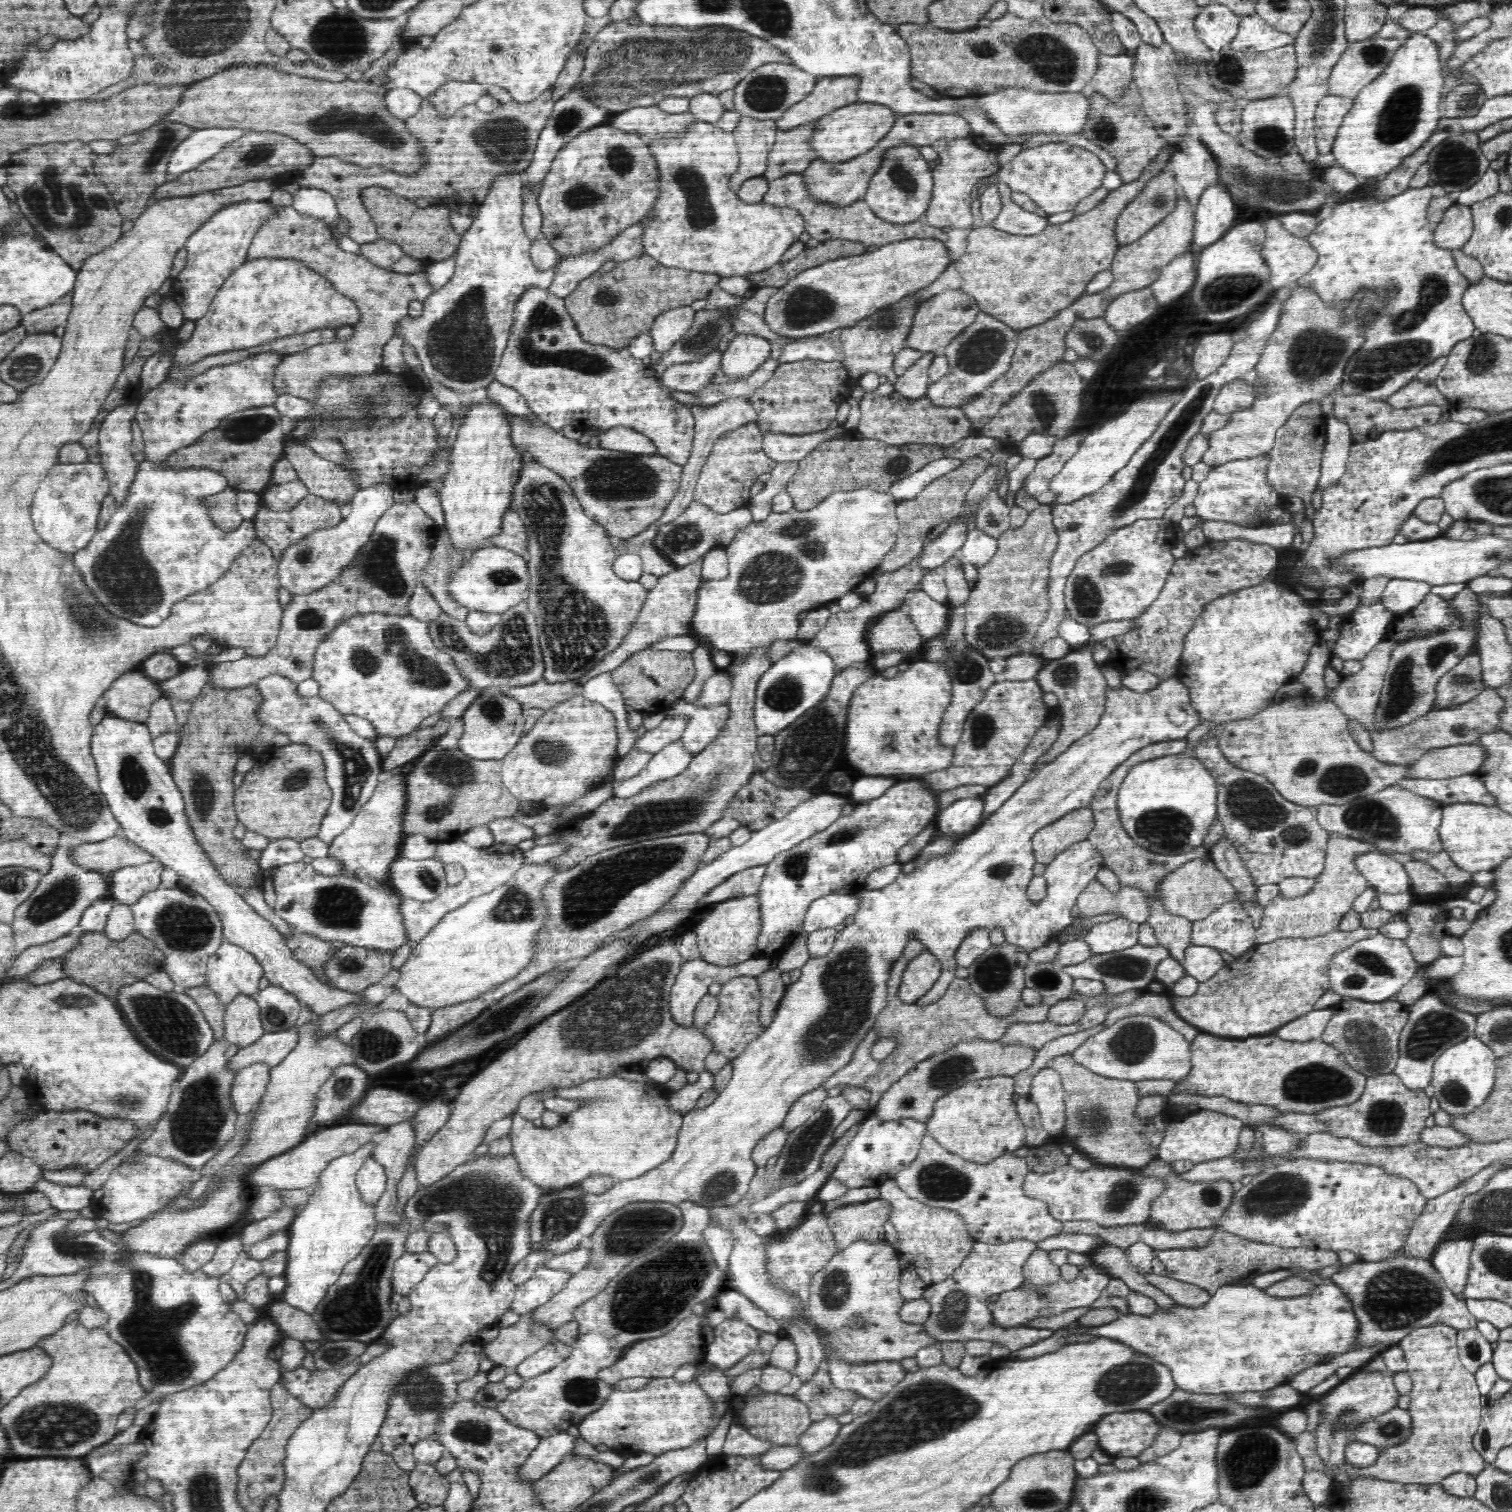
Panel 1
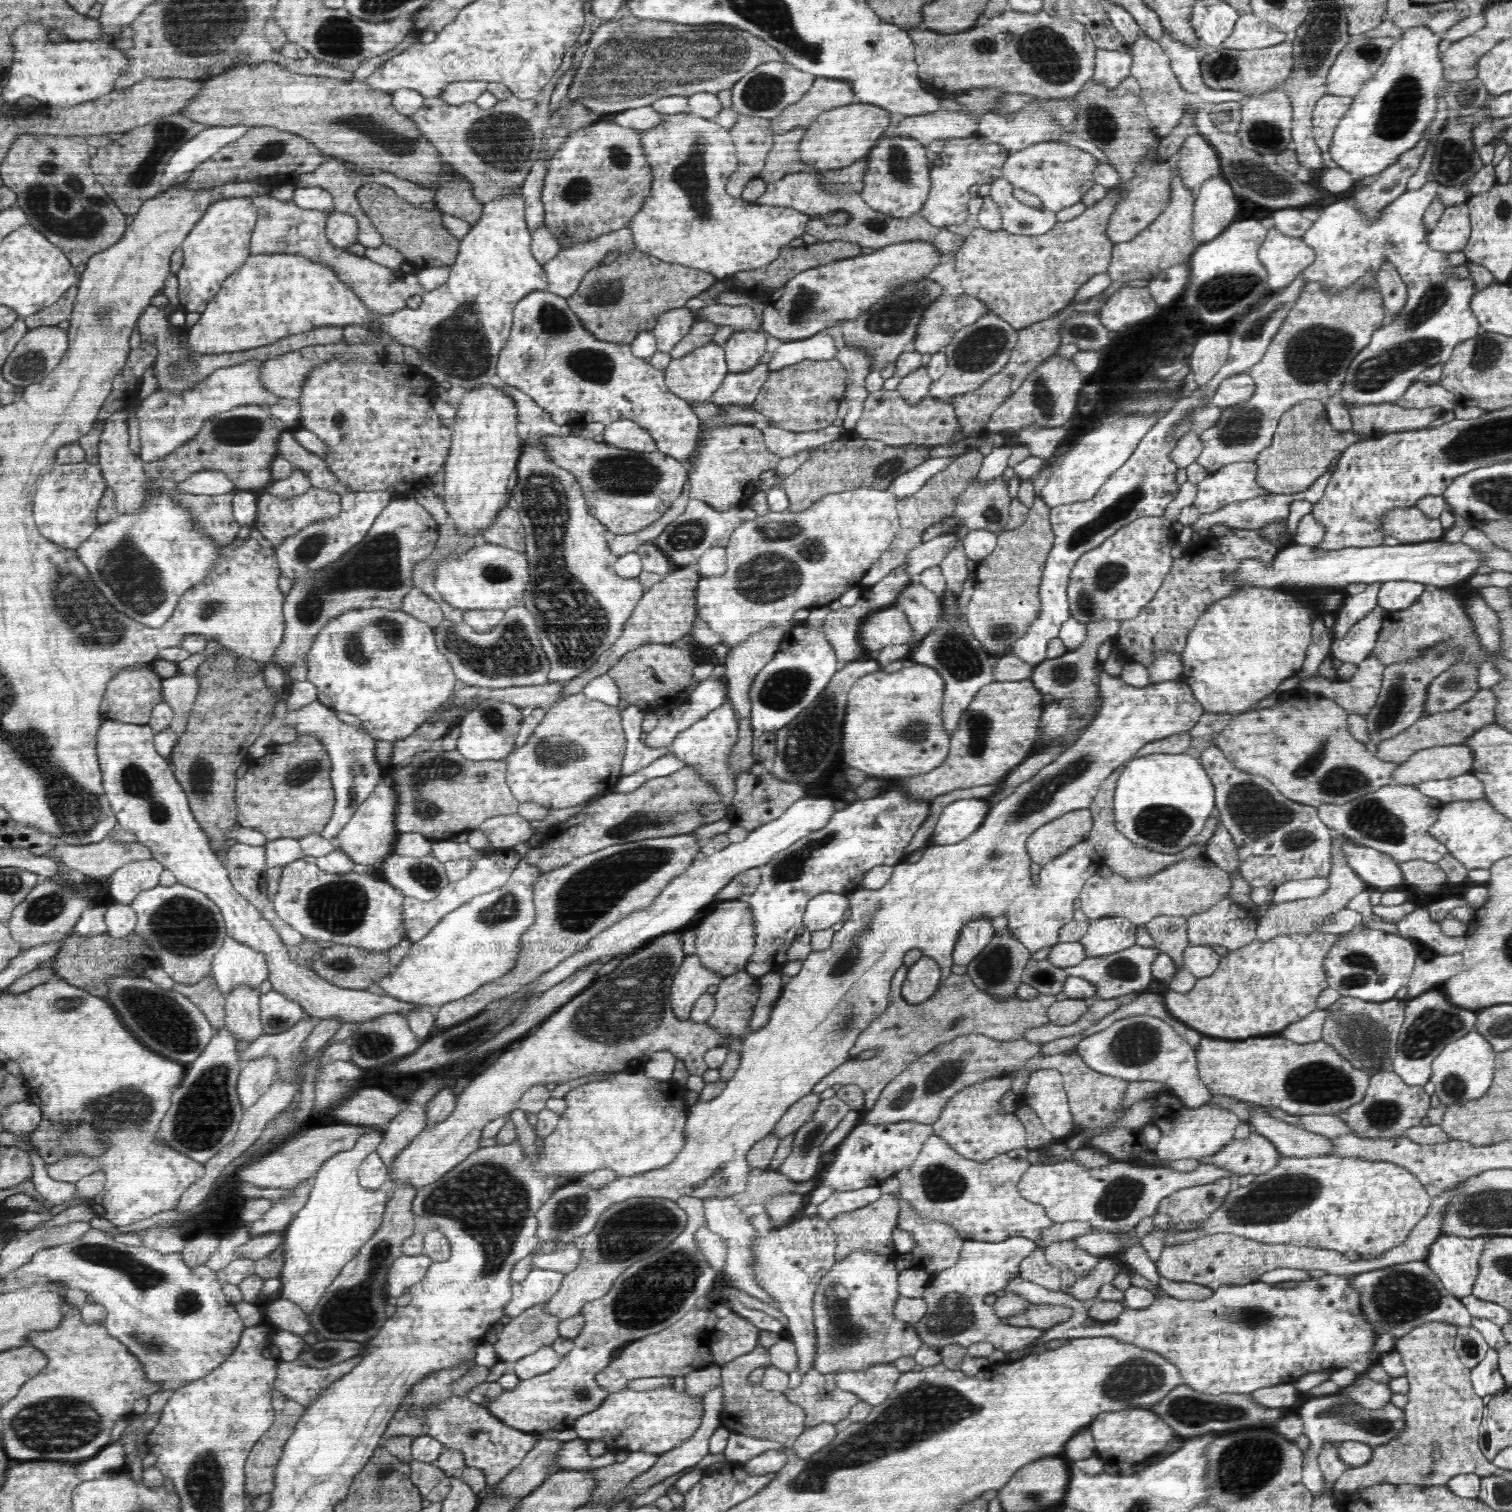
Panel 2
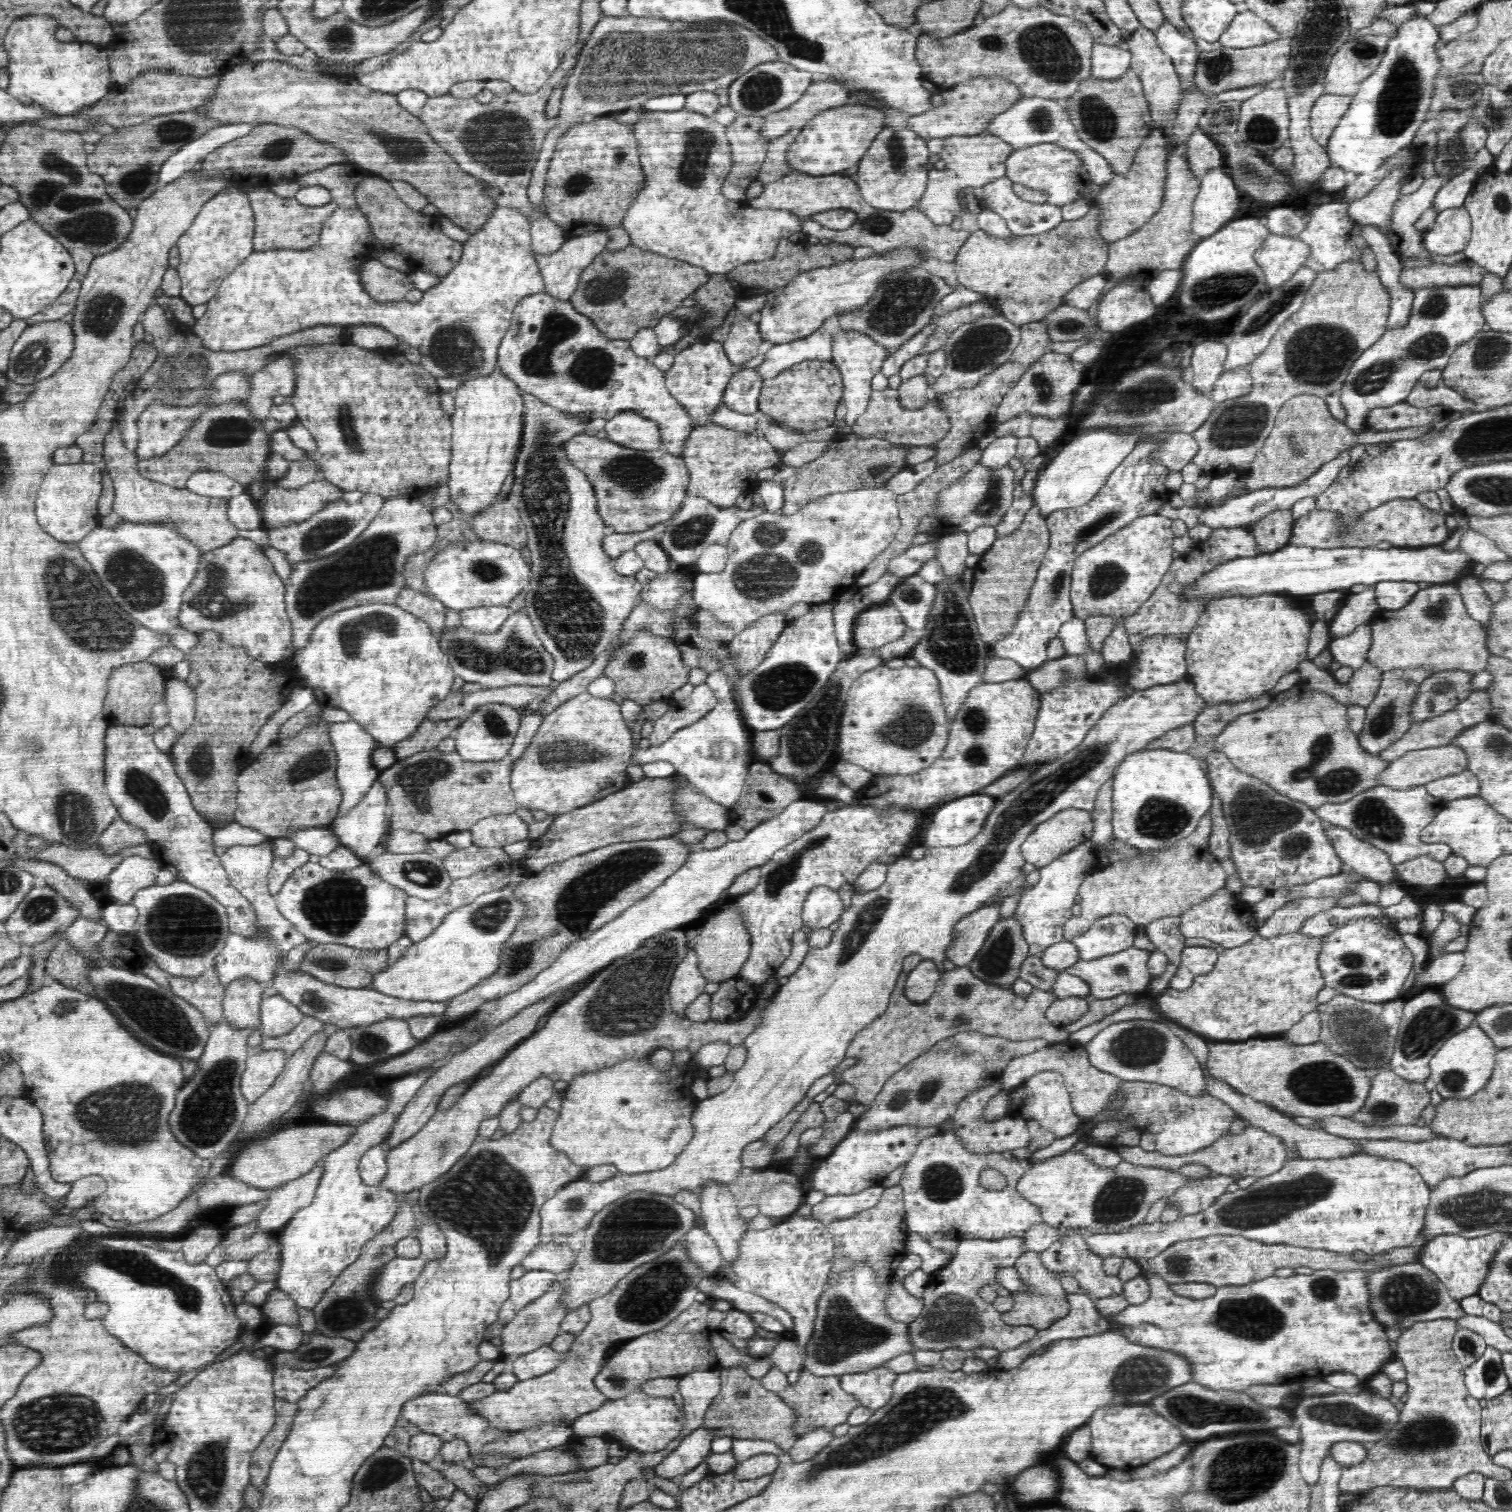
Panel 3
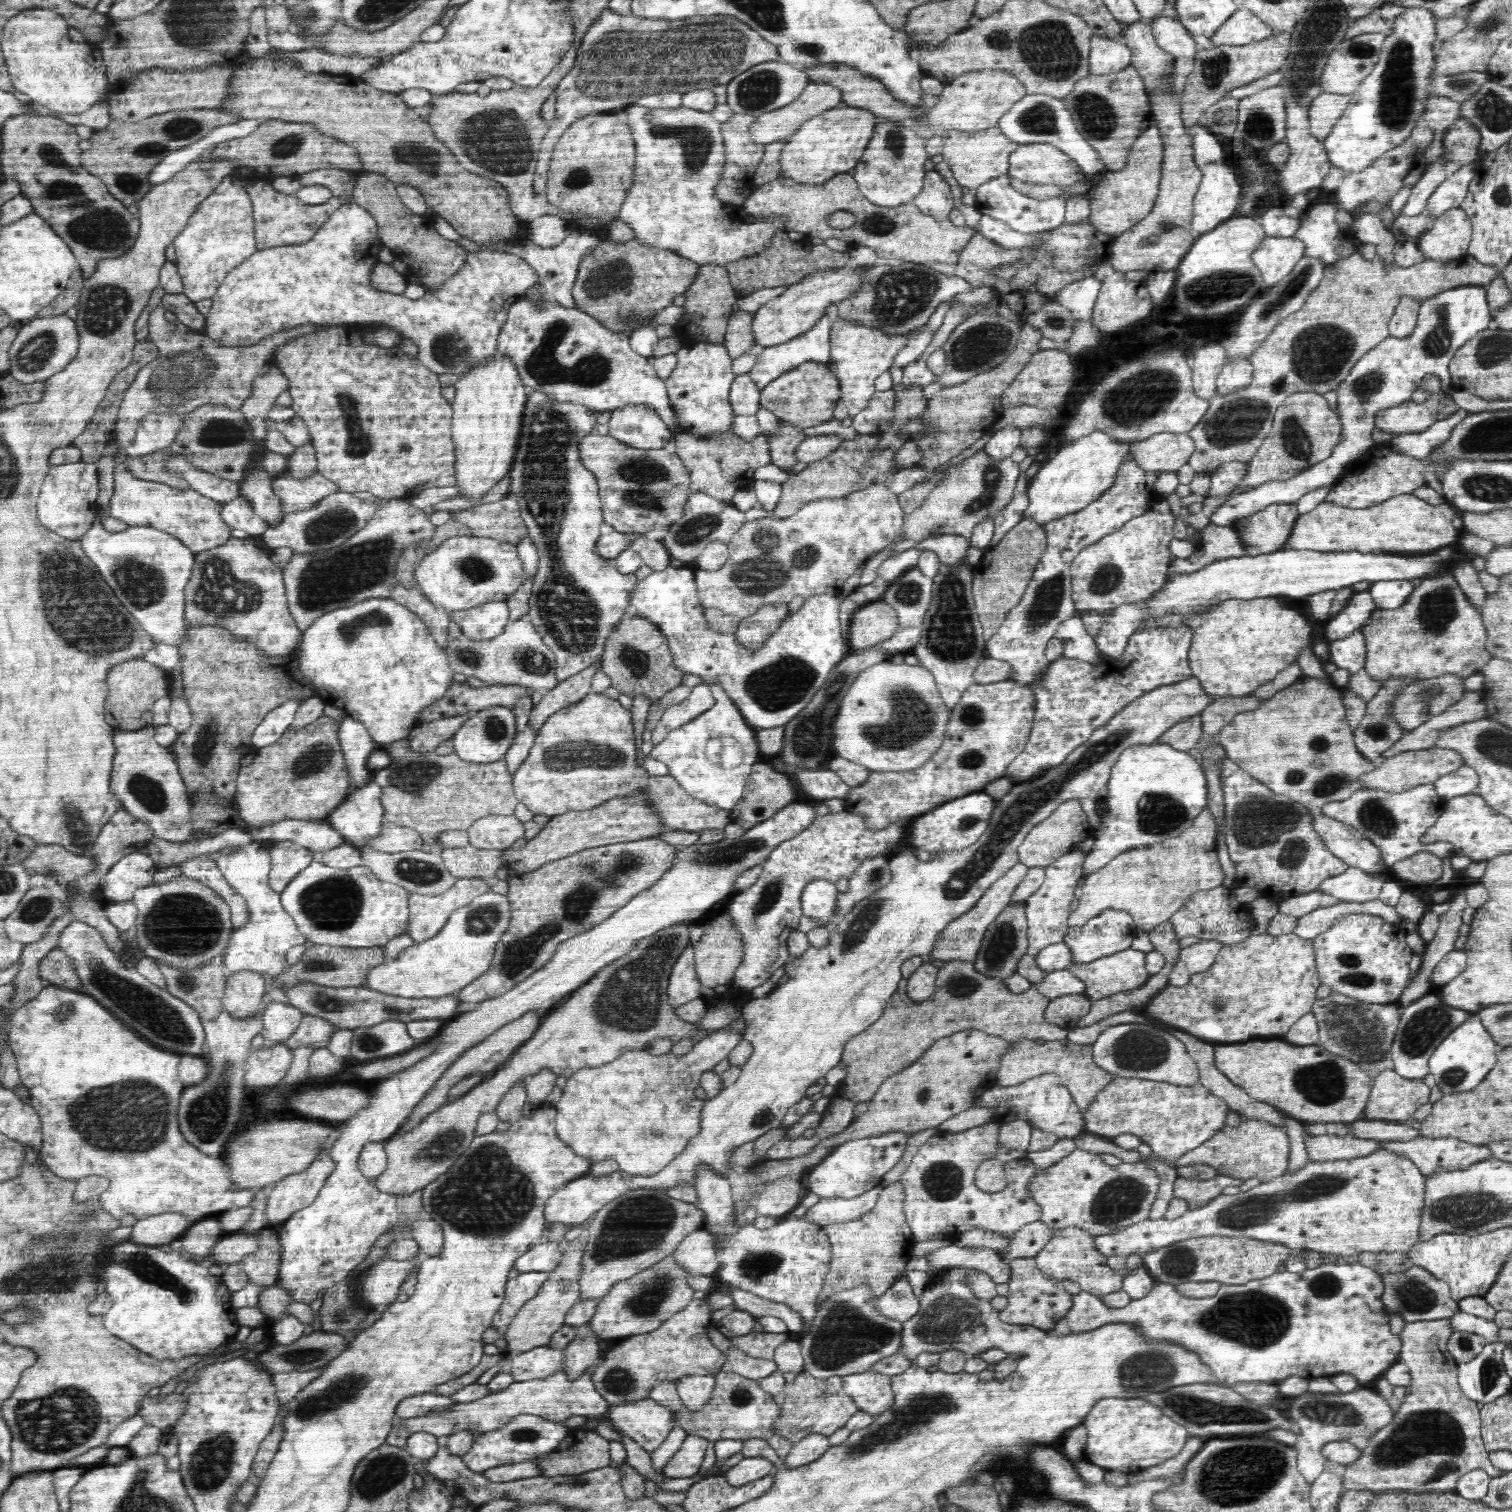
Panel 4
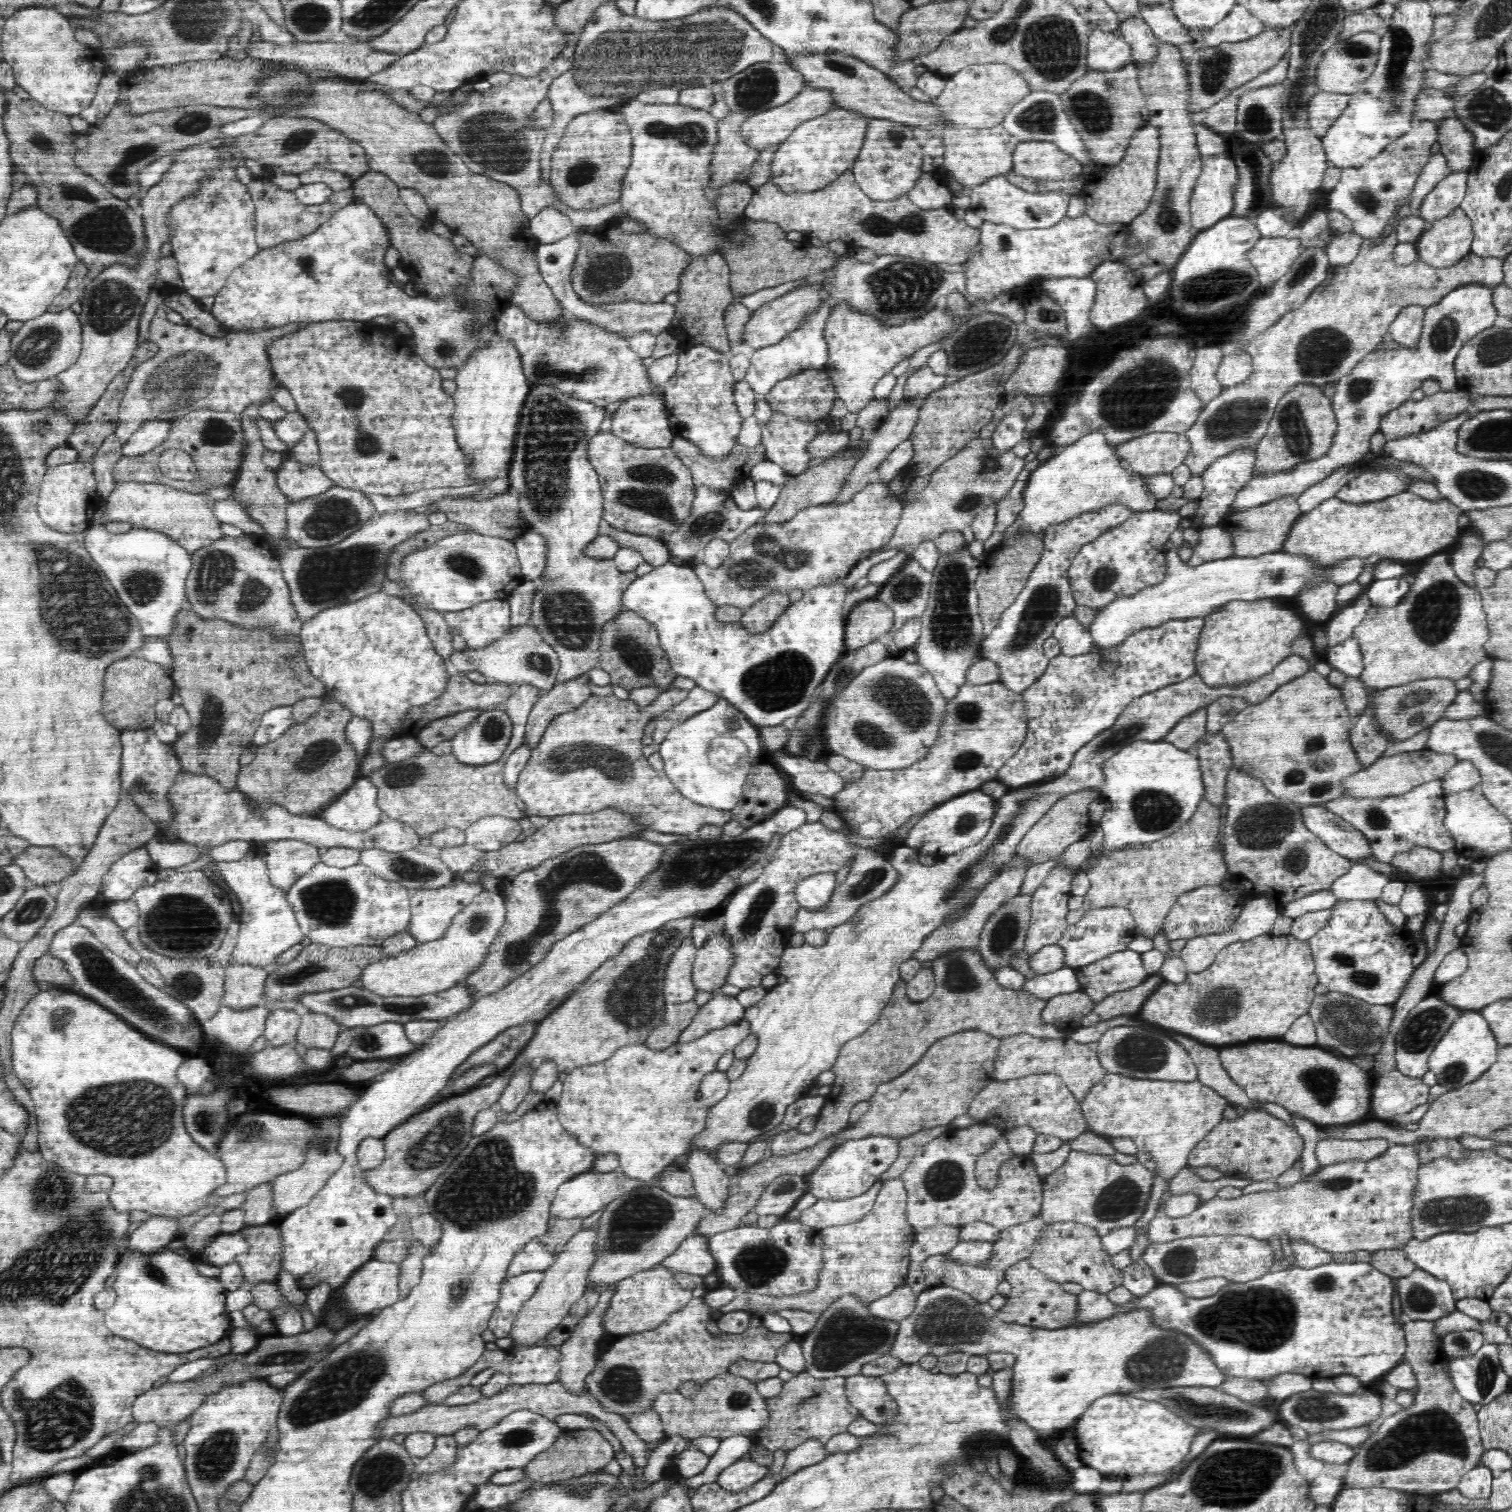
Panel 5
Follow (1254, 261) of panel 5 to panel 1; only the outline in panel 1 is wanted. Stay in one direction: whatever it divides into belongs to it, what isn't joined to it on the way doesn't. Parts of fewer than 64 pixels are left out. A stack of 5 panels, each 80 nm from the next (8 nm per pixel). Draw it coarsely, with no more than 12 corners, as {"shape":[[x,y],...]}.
{"shape":[[1265,220],[1262,258],[1276,293],[1317,264],[1315,248]]}

